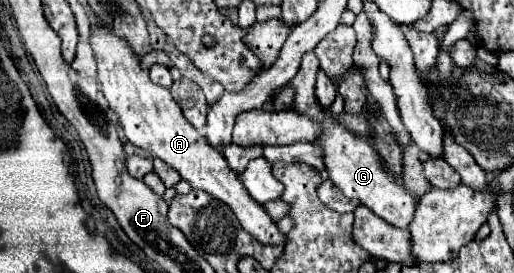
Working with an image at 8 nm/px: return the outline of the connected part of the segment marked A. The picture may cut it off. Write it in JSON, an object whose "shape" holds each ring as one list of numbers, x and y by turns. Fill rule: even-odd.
{"shape":[[97,21,91,27,89,39,91,39,91,49,95,55,97,67,99,67,97,81,101,85,101,91,103,91,109,107,119,117,119,123,125,129,125,137,135,147,141,147,141,149,153,153,155,157,159,157,161,161,171,165,175,171,179,171,179,175,185,181,189,181,189,185,193,189,201,189,201,191,213,195,215,199,223,201,225,205,229,205,233,209,233,213,237,215,241,227,245,231,249,231,255,239,259,239,261,243,269,243,269,245,283,245,285,235,271,221,271,217,267,215,263,205,255,203,251,199,251,195,247,195,243,183,229,169,223,155,215,147,209,147,209,143,205,143,203,135,191,123,187,123,181,107,171,97,171,93,165,87,155,85,149,79,149,71,141,67,141,61,137,59,135,51,129,47,129,43,125,43,125,39,121,39,117,35,113,35,113,29,101,21]]}

